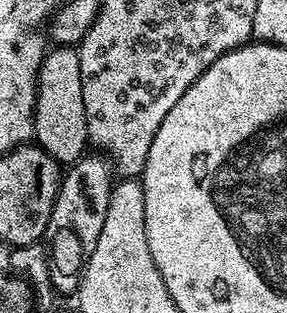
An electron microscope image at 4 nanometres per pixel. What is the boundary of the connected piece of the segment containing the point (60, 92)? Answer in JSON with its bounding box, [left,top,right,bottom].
[34,46,89,164]

